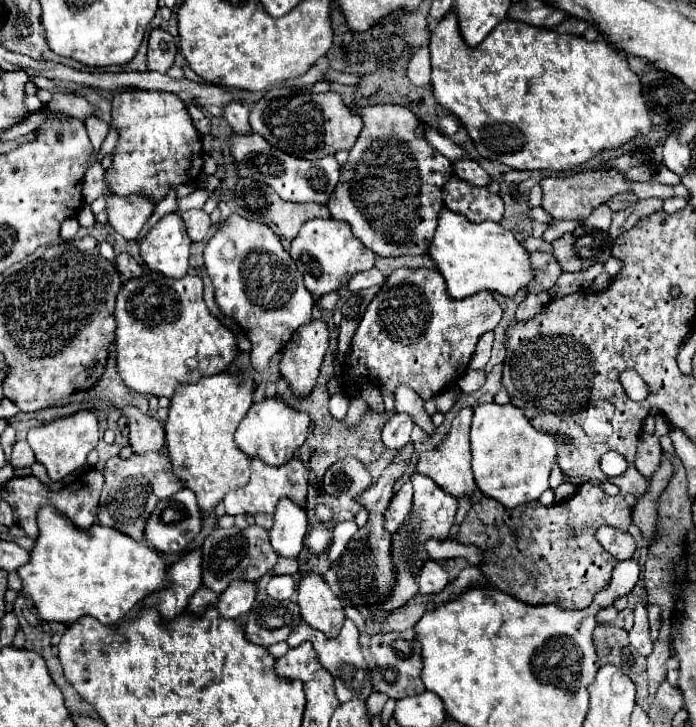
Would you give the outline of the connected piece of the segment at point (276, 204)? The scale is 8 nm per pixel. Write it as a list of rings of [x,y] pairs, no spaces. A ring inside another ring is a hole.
[[[240,179],[238,185],[236,185],[236,191],[238,191],[238,197],[236,201],[246,207],[250,211],[252,217],[256,217],[256,221],[262,221],[262,223],[272,223],[278,231],[278,235],[284,239],[284,241],[292,241],[300,227],[310,221],[310,219],[316,219],[316,217],[324,217],[328,219],[330,217],[330,211],[326,205],[320,205],[320,203],[288,203],[284,199],[280,199],[268,185],[260,183],[260,181],[252,181],[252,179]]]

